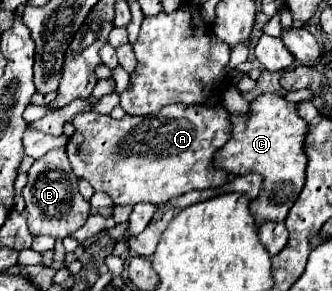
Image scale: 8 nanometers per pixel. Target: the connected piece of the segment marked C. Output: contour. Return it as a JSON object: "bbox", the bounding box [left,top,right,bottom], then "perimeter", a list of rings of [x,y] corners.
{"bbox":[213,94,305,228],"perimeter":[[[261,94],[251,102],[247,114],[229,114],[231,138],[213,156],[213,166],[225,170],[229,176],[241,176],[257,172],[263,176],[261,194],[251,200],[249,210],[255,216],[257,228],[265,222],[283,222],[289,208],[297,200],[305,184],[305,122],[295,110],[295,104],[285,102],[277,94]]]}

